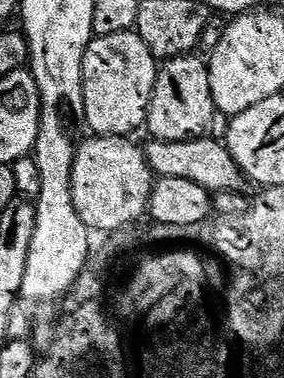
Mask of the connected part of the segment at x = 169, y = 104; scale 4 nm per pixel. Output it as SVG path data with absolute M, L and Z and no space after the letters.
M182 56L168 59L158 69L157 79L153 95L149 101L149 117L147 119L147 130L153 133L152 137L159 142L191 142L194 138L206 137L209 125L213 122L215 107L211 96L211 84L209 83L209 67L204 57Z

